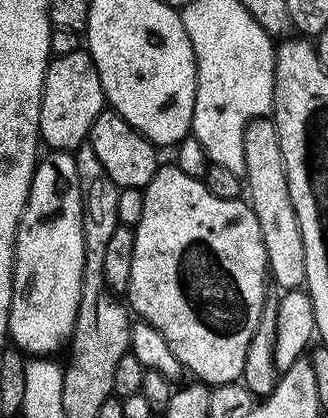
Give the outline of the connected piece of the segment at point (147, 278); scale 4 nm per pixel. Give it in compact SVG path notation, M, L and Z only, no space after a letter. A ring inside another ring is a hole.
M174 163L163 164L159 167L156 175L152 175L152 183L146 185L142 194L144 195L144 215L140 215L140 223L133 226L135 246L132 252L132 271L124 294L129 308L135 314L138 312L137 316L141 320L156 327L156 331L160 331L160 335L164 335L164 343L168 343L168 347L172 347L172 355L176 355L176 359L187 374L190 373L197 380L205 381L211 387L223 385L229 381L238 381L244 371L244 355L248 355L248 343L252 343L252 335L256 332L256 323L260 323L260 311L264 311L264 299L268 288L264 239L260 235L260 223L256 219L253 209L242 199L237 201L216 199L216 195L212 195L212 191L208 191L205 180L184 175L184 171L180 171L177 164Z

